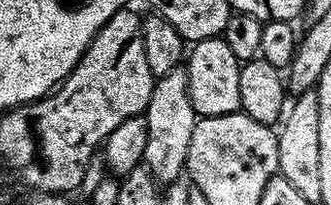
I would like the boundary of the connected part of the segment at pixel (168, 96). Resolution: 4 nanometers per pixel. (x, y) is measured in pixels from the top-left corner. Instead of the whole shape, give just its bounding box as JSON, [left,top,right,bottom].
[142,65,197,184]

